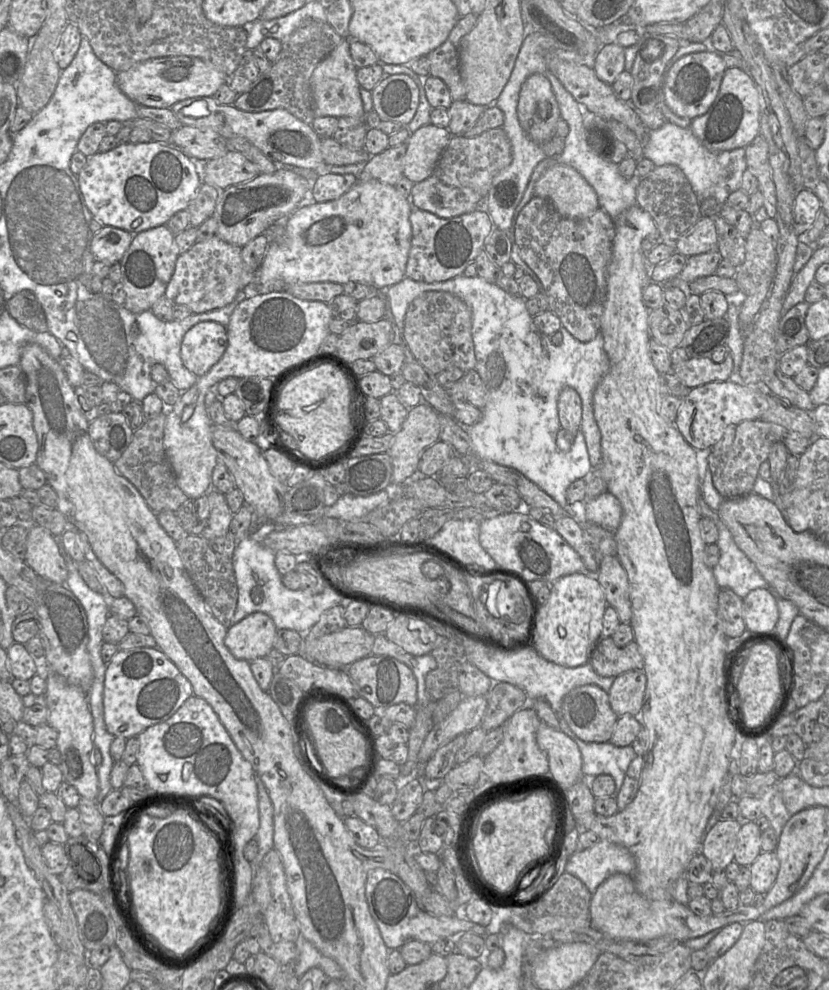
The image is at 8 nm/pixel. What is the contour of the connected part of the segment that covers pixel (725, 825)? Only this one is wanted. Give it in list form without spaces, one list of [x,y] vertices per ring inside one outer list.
[[[720,819],[707,834],[704,834],[701,853],[710,862],[713,872],[724,871],[734,861],[737,835],[741,820]]]

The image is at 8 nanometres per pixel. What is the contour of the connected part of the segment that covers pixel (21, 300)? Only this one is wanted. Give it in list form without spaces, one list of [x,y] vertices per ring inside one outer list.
[[[23,290],[15,294],[5,302],[4,309],[26,328],[38,333],[48,331],[44,311],[31,291]]]

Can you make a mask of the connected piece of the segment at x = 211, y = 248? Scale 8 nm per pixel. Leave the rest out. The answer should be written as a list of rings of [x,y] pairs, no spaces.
[[[216,235],[194,245],[176,260],[171,279],[164,296],[174,304],[188,306],[193,313],[203,313],[230,304],[240,291],[243,269],[242,247],[229,244]]]

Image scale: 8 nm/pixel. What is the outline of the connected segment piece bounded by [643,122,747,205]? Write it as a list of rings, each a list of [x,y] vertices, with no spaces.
[[[666,122],[656,130],[651,130],[648,141],[643,146],[644,158],[651,160],[655,166],[672,164],[678,166],[684,172],[700,204],[707,198],[715,198],[720,205],[723,205],[731,193],[741,188],[742,176],[747,169],[745,154],[745,148],[737,148],[723,152],[710,151],[697,139],[690,127],[681,128],[670,122]]]

